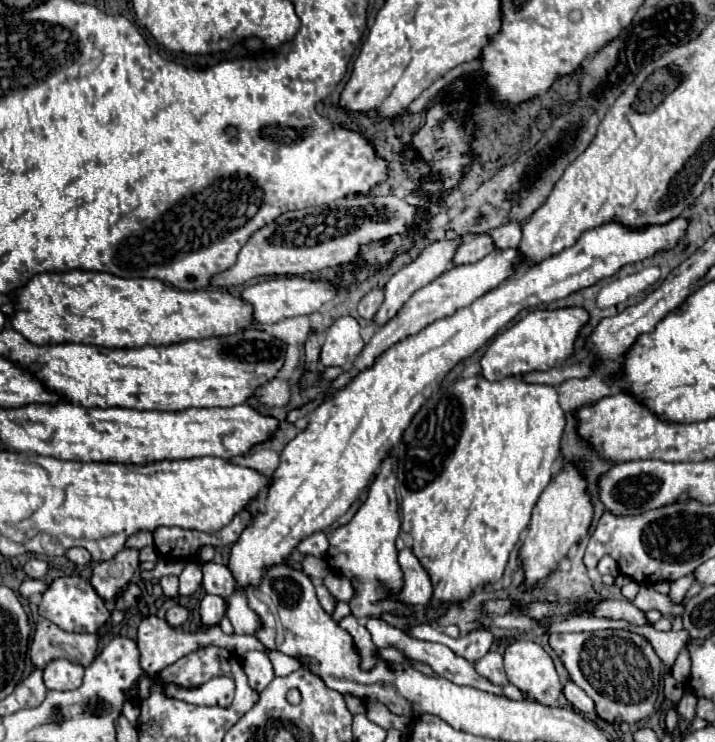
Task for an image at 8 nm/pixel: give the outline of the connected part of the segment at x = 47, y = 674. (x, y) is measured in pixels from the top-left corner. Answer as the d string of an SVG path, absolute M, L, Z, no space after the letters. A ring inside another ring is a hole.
M52 660L44 668L44 684L48 690L72 690L80 686L84 668L68 660Z

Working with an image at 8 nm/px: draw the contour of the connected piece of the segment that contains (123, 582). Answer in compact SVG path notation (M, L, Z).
M122 550L114 558L100 562L92 568L90 584L94 592L104 600L112 602L128 586L130 578L138 570L138 550Z

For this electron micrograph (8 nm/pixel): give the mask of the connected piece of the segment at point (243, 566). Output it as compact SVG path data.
M680 216L664 226L640 230L624 228L618 222L588 230L574 246L530 266L526 272L516 270L470 306L394 344L372 368L362 370L346 388L326 398L308 414L306 428L280 452L280 466L272 472L264 512L258 512L232 544L228 568L238 588L258 586L264 572L270 566L282 564L300 540L332 526L372 482L380 460L396 446L412 416L432 396L444 376L462 358L472 356L496 336L520 310L566 298L580 288L616 274L624 264L634 264L654 256L658 250L672 248L684 236L684 224L686 218Z

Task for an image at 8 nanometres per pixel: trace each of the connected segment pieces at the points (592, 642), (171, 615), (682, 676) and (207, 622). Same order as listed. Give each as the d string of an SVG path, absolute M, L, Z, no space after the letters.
M630 630L550 634L550 646L560 656L572 682L594 700L596 714L602 720L610 724L634 724L654 712L662 678L662 662L644 636Z
M172 606L168 612L166 612L166 622L170 626L182 626L188 618L188 610L184 606Z
M684 648L678 654L678 658L676 658L674 666L672 666L672 676L678 682L686 682L688 680L688 676L690 676L690 654L688 654L688 648Z
M206 594L200 600L200 622L204 626L218 626L220 620L226 614L226 600L222 596L214 596L214 594Z

